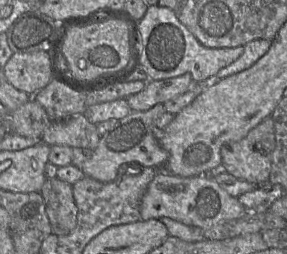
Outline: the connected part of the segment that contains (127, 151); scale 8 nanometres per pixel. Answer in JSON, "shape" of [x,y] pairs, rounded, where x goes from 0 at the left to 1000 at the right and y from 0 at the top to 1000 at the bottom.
{"shape":[[[551,406],[509,437],[456,437],[443,457],[408,476],[401,500],[348,539],[338,583],[321,614],[282,654],[296,693],[348,717],[390,717],[432,646],[484,642],[509,657],[561,661],[578,650],[585,598],[551,555],[544,476],[578,441],[568,406]]]}

